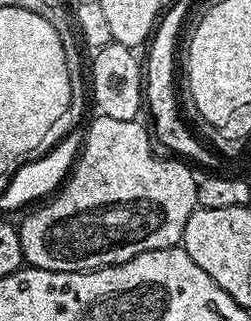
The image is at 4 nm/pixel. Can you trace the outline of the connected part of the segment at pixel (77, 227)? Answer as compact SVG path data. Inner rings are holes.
M101 114L95 117L90 129L85 129L84 143L64 183L49 199L30 210L35 212L27 211L22 224L17 225L22 259L31 268L57 272L91 272L97 268L123 264L136 258L136 254L144 254L148 250L179 247L184 226L198 207L195 169L178 158L161 160L154 156L155 145L147 125L145 128L138 120L108 118Z

